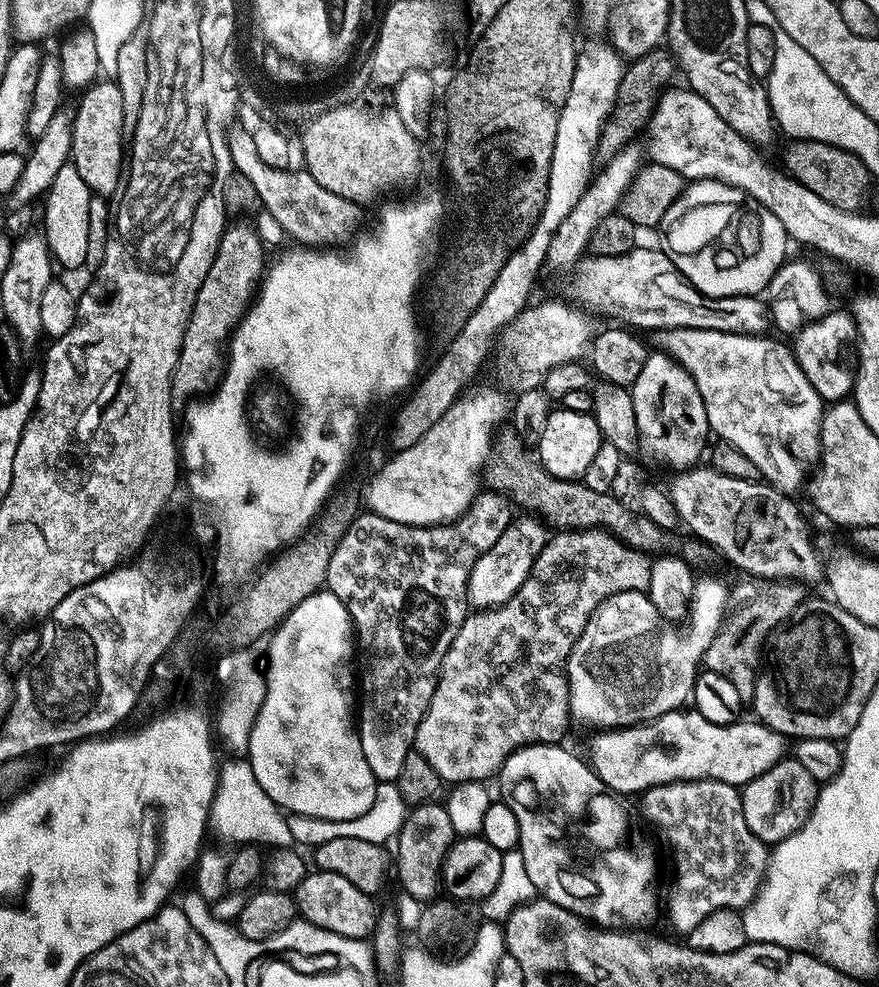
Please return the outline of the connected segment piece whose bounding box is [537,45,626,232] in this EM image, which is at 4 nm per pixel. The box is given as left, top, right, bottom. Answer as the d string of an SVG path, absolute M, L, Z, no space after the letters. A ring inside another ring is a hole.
M610 46L581 51L576 58L574 80L566 102L560 107L557 138L554 139L553 156L550 159L550 182L546 194L546 206L537 224L544 232L556 232L562 226L566 214L578 206L578 198L588 189L594 174L593 154L602 134L603 124L615 106L619 83L622 82L625 61Z

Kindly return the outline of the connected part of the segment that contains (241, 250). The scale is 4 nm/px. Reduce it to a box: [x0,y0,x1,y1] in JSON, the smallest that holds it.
[172,224,265,398]

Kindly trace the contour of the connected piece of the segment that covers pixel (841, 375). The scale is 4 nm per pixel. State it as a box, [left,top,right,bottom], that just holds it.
[794,310,857,402]

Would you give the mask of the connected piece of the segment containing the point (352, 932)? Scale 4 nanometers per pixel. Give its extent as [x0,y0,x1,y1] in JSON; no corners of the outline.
[295,871,378,941]

